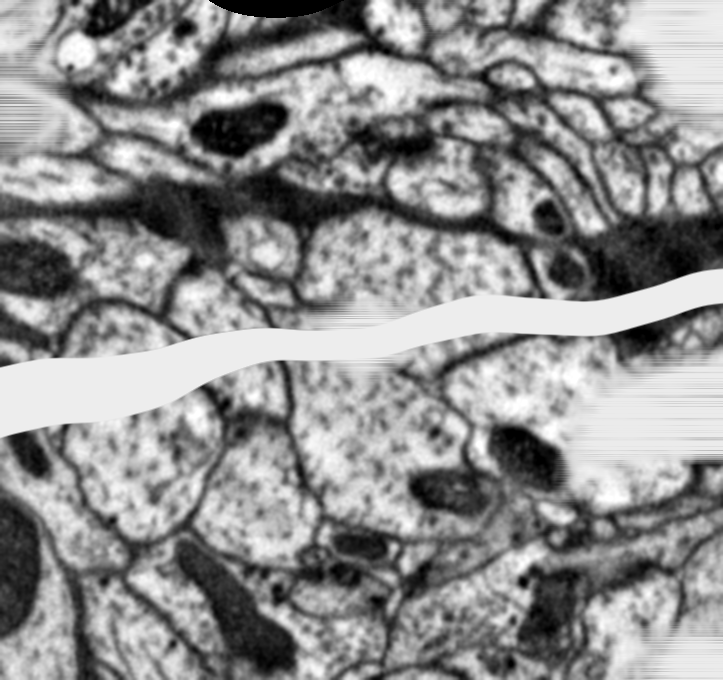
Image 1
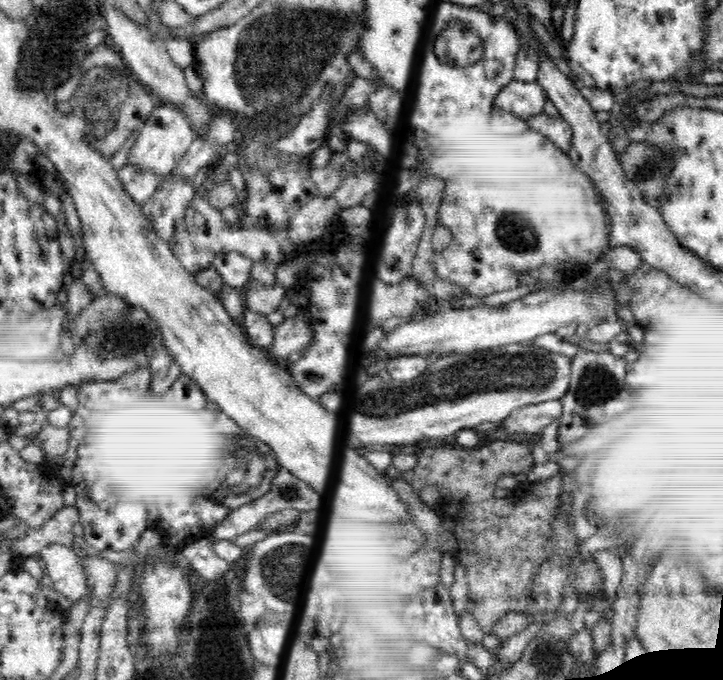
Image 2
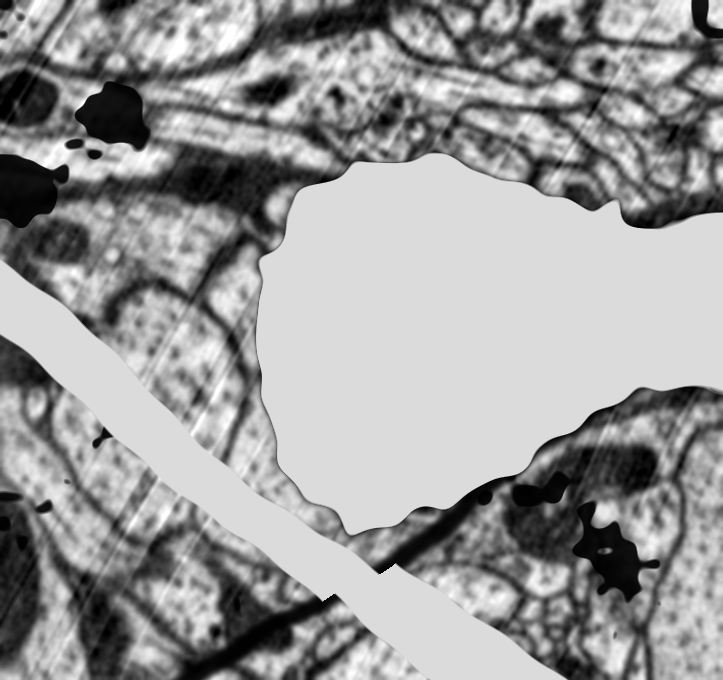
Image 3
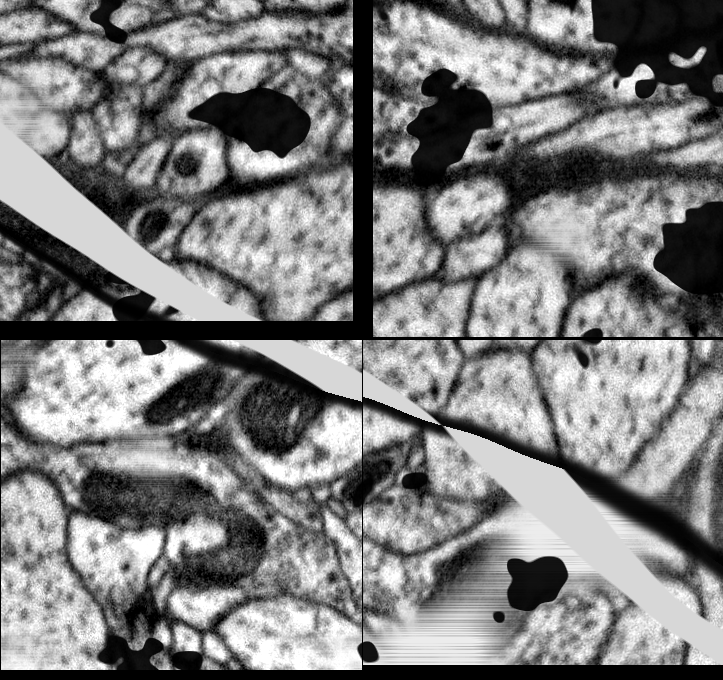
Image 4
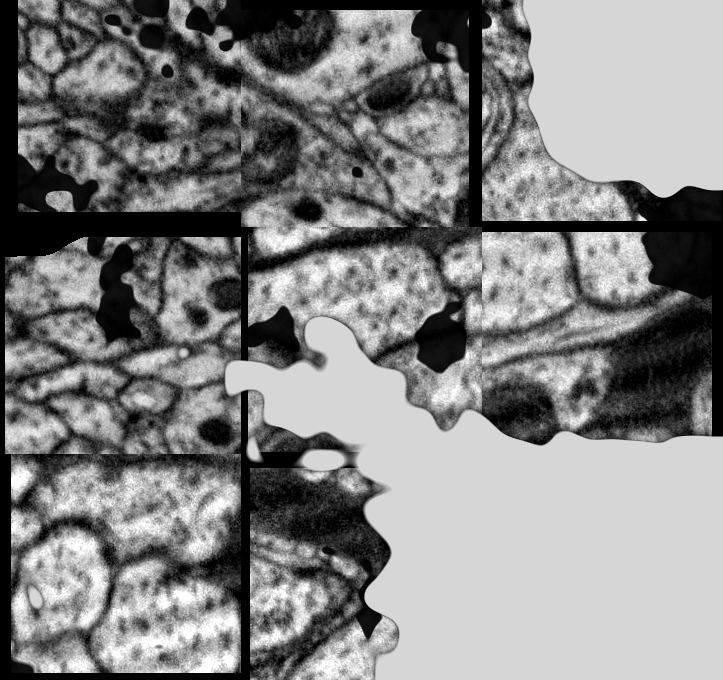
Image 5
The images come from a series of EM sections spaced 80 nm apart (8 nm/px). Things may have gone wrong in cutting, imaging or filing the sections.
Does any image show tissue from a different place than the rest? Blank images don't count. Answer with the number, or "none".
2

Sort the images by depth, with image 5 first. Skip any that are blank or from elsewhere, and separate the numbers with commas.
5, 4, 3, 1

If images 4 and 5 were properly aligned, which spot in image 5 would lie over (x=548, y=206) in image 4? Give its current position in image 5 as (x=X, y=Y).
(x=89, y=472)

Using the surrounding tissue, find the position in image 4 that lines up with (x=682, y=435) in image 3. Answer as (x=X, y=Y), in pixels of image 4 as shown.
(x=57, y=466)

